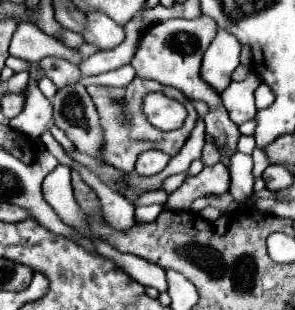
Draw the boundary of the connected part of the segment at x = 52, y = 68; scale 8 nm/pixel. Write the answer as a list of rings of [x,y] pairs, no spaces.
[[[49,56],[49,58],[39,60],[39,66],[43,68],[45,76],[53,80],[53,84],[55,84],[57,88],[81,78],[79,68],[77,68],[75,64],[71,64],[71,62],[67,62],[67,60],[63,60],[63,58],[53,58],[53,56]]]

